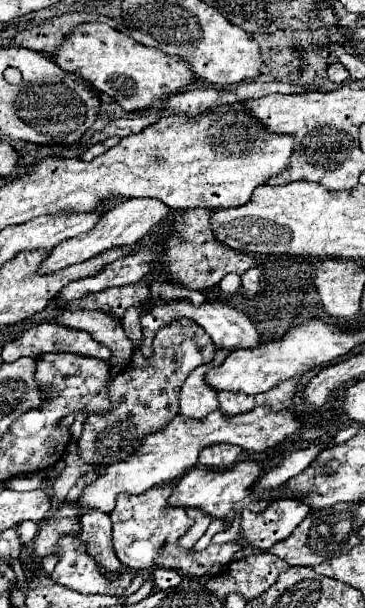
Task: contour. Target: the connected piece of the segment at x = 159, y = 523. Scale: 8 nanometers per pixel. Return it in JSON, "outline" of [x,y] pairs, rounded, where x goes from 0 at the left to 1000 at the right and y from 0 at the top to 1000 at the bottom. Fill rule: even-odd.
{"outline":[[[455,794],[422,804],[405,804],[400,811],[384,811],[384,814],[340,811],[318,821],[318,837],[301,844],[307,877],[312,877],[307,887],[312,887],[312,906],[340,933],[367,939],[455,933],[553,949],[575,939],[586,926],[608,926],[608,923],[625,926],[630,916],[647,906],[658,906],[647,893],[575,896],[559,906],[499,903],[488,896],[488,887],[532,863],[532,854],[521,854],[504,837],[460,827],[460,817],[471,814],[477,801],[482,801],[477,794]]]}

